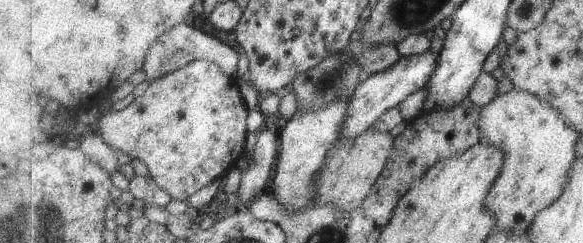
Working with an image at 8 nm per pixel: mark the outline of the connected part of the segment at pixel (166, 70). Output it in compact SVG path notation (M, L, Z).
M176 24L175 28L170 28L164 35L160 36L159 40L156 40L155 44L152 44L151 52L147 55L147 64L144 64L145 79L149 82L163 78L180 68L185 68L188 64L194 62L194 60L208 60L218 64L220 68L232 78L237 78L238 62L240 62L240 54L236 52L236 47L232 48L218 40L218 38L212 37L202 30L193 28L188 24Z

